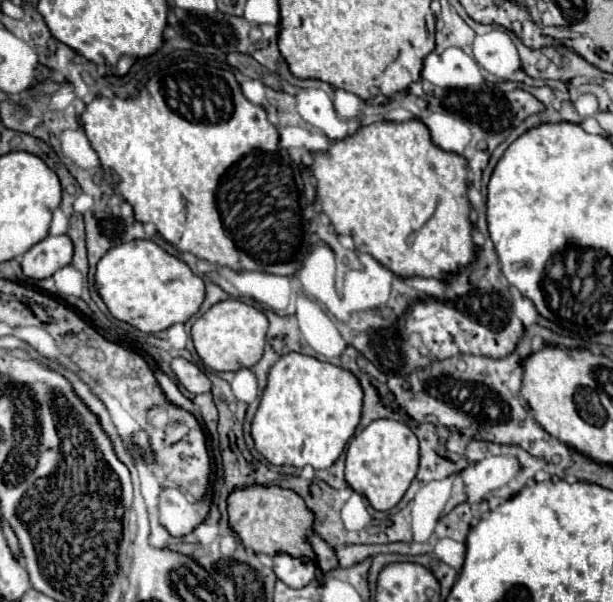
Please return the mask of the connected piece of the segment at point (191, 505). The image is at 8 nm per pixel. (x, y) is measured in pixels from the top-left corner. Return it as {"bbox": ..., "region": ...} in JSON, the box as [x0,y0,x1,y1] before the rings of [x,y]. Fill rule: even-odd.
{"bbox":[159,488,209,536],"region":[[[167,488],[159,496],[161,504],[161,524],[173,536],[189,534],[199,522],[205,520],[209,512],[209,502],[187,502],[181,490]]]}

